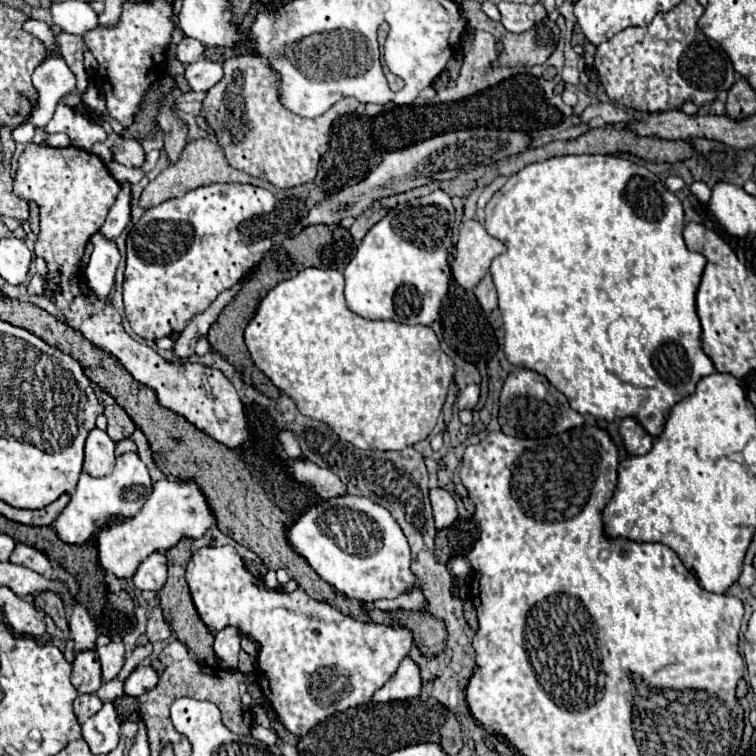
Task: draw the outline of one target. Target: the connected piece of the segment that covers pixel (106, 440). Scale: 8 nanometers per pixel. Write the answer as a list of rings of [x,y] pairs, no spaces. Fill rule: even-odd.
[[[94,428],[86,438],[84,470],[90,476],[108,476],[114,468],[114,440],[100,428]]]

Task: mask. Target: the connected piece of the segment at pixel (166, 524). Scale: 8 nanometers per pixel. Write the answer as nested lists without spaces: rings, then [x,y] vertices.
[[[160,480],[154,484],[150,498],[136,516],[98,530],[98,564],[106,574],[132,578],[144,558],[154,552],[166,552],[184,536],[196,540],[212,524],[214,516],[210,514],[210,506],[194,482]]]

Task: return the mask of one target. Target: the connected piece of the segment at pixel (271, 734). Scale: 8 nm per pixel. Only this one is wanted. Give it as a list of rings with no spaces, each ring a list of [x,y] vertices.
[[[254,726],[254,728],[252,728],[252,736],[254,736],[256,740],[264,742],[264,744],[274,744],[274,742],[278,740],[278,736],[276,736],[274,730],[262,728],[262,726]]]

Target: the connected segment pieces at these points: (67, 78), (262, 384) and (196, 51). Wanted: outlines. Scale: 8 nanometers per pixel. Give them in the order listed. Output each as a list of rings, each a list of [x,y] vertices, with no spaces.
[[[54,52],[34,70],[32,82],[38,90],[38,104],[30,114],[30,122],[36,128],[42,128],[52,118],[58,100],[74,90],[76,80],[70,68],[64,64],[64,60]]]
[[[258,270],[250,280],[244,282],[244,286],[242,286],[242,290],[236,294],[236,298],[224,308],[224,312],[222,312],[222,314],[218,316],[218,320],[212,324],[212,328],[210,328],[210,332],[208,332],[208,342],[210,342],[212,348],[214,348],[216,352],[220,352],[238,372],[242,372],[242,376],[244,376],[244,380],[246,380],[248,384],[252,384],[256,390],[260,390],[262,394],[266,394],[266,396],[270,396],[270,398],[280,398],[280,390],[254,366],[254,362],[252,362],[252,358],[250,358],[250,352],[248,352],[248,348],[246,348],[246,342],[244,342],[244,328],[246,328],[248,322],[252,320],[252,316],[254,316],[254,312],[256,312],[256,308],[258,308],[262,296],[266,296],[266,288],[262,286],[260,280],[262,280],[262,278],[260,278],[260,270]]]
[[[184,38],[184,40],[178,44],[176,58],[178,58],[182,64],[192,64],[192,62],[204,58],[204,50],[206,50],[206,46],[200,44],[198,40],[194,40],[194,38]]]

